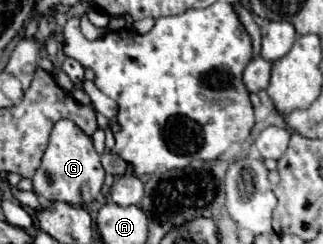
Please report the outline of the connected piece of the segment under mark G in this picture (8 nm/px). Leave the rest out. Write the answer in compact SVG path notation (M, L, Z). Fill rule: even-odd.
M60 119L50 135L42 163L32 177L34 191L46 201L66 201L70 205L88 205L96 199L104 183L101 156L92 147L92 139L70 119Z

